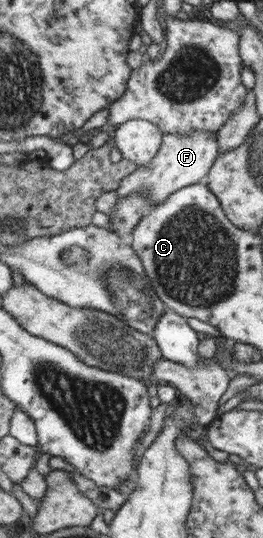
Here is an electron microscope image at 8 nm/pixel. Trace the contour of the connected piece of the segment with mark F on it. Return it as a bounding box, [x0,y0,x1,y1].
[116,130,218,205]

